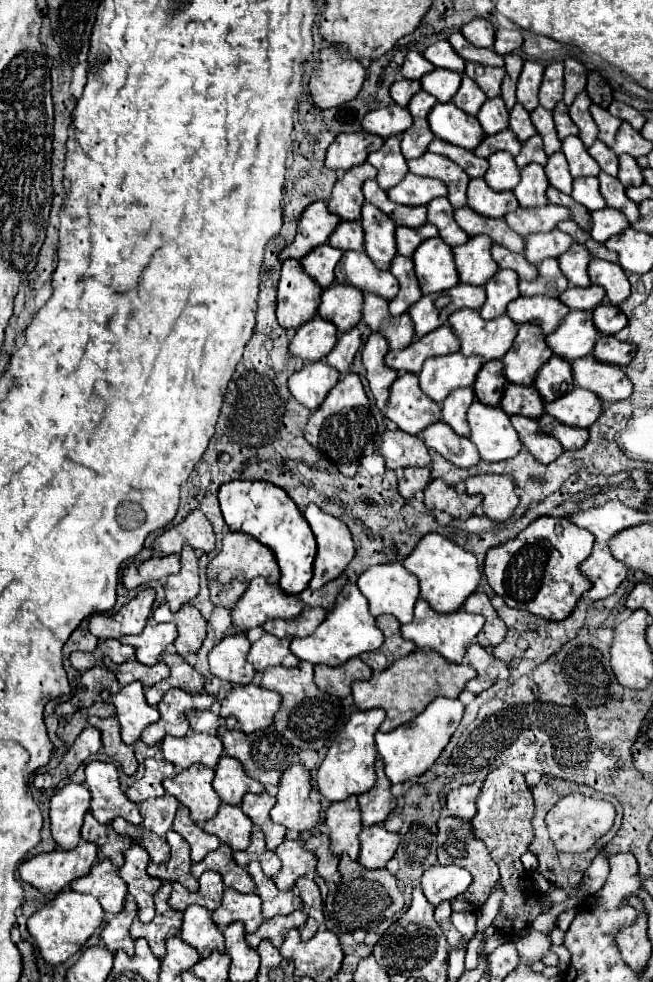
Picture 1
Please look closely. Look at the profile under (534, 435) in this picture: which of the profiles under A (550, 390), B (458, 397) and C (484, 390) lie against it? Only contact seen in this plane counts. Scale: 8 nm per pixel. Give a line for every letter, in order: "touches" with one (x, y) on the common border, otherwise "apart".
A: apart
B: apart
C: apart

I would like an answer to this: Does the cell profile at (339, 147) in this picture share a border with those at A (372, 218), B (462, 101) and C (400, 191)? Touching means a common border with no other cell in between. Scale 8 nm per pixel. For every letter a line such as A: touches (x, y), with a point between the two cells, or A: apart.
A: apart
B: apart
C: apart

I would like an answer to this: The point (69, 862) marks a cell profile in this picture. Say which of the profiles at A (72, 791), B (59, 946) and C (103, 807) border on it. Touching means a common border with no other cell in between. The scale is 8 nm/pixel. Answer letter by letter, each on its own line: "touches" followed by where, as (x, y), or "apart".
A: touches (71, 848)
B: touches (57, 892)
C: apart

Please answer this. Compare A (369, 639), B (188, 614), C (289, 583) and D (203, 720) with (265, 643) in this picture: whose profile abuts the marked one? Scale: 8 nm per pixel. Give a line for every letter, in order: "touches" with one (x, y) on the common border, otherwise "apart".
A: touches (292, 651)
B: apart
C: apart
D: apart

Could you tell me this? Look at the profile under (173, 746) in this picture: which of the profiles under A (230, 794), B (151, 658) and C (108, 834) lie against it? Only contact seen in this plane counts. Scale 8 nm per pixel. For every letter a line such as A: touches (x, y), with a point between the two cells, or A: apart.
A: touches (218, 760)
B: apart
C: apart

